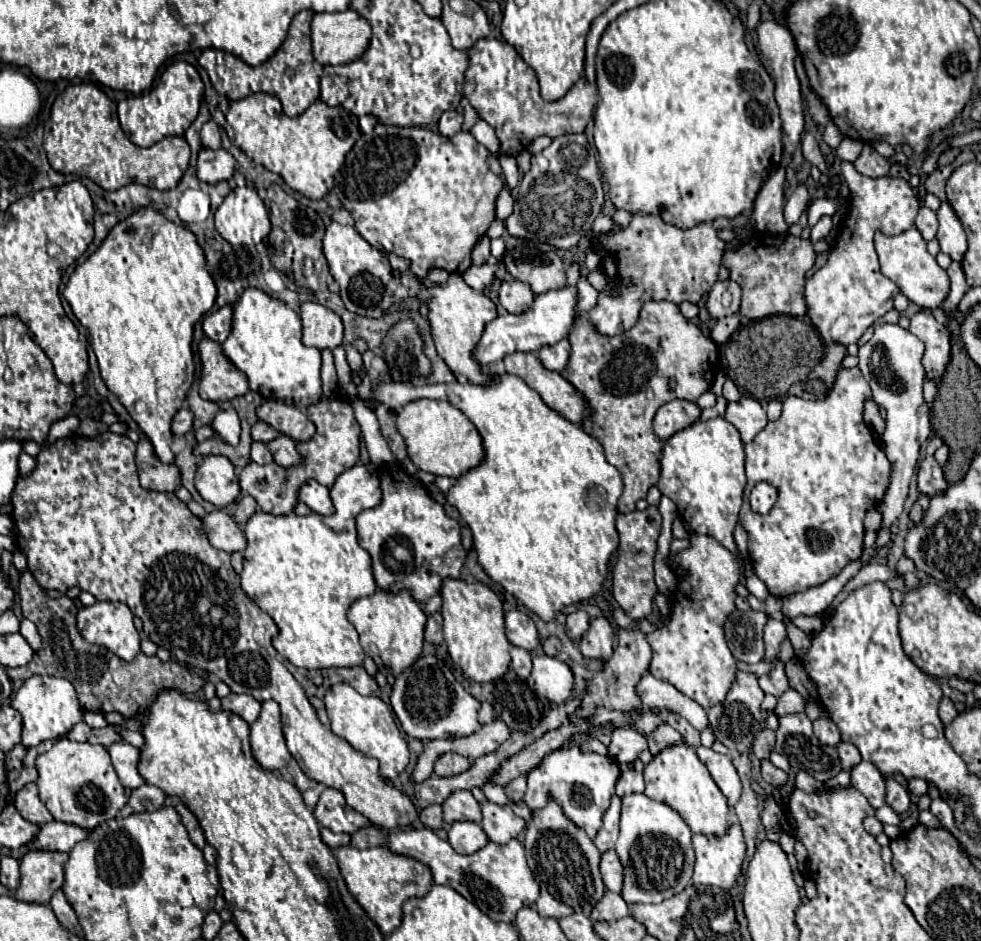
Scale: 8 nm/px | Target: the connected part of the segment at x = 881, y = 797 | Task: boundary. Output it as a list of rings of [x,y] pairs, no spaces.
[[[861,762],[851,770],[851,784],[873,808],[881,808],[885,804],[885,778],[871,762]]]

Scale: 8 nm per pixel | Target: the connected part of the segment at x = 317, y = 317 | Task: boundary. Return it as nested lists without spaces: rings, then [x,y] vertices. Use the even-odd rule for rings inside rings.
[[[303,302],[299,308],[299,316],[303,320],[305,346],[315,346],[319,350],[323,348],[333,350],[335,346],[341,344],[343,324],[341,324],[341,318],[333,310],[317,302]]]

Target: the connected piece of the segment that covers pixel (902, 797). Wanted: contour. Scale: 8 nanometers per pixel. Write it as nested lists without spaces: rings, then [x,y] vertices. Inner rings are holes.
[[[887,778],[887,804],[897,814],[905,814],[909,810],[909,804],[911,804],[907,790],[895,778]]]

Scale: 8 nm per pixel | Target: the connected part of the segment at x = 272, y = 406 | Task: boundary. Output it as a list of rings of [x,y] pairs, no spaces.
[[[265,400],[257,408],[257,416],[259,420],[277,428],[281,434],[291,436],[293,440],[309,440],[315,434],[313,422],[297,406],[287,406],[277,400]]]

